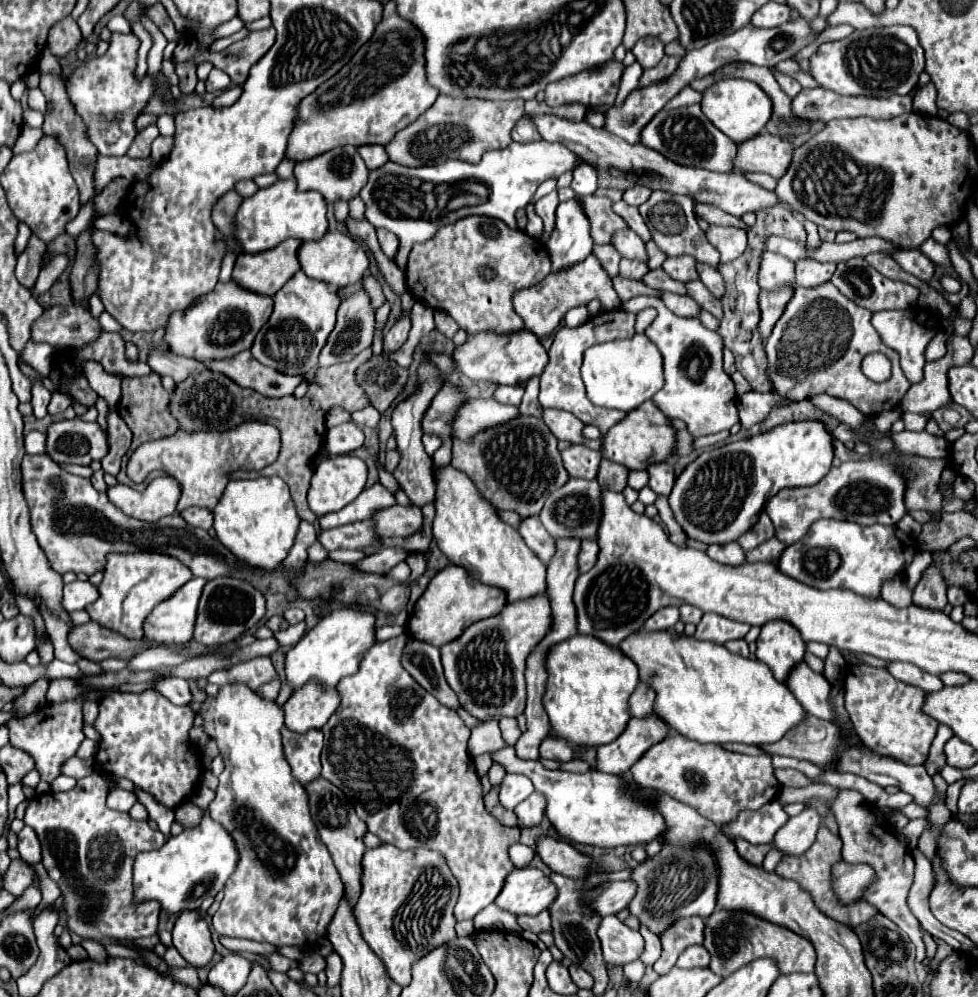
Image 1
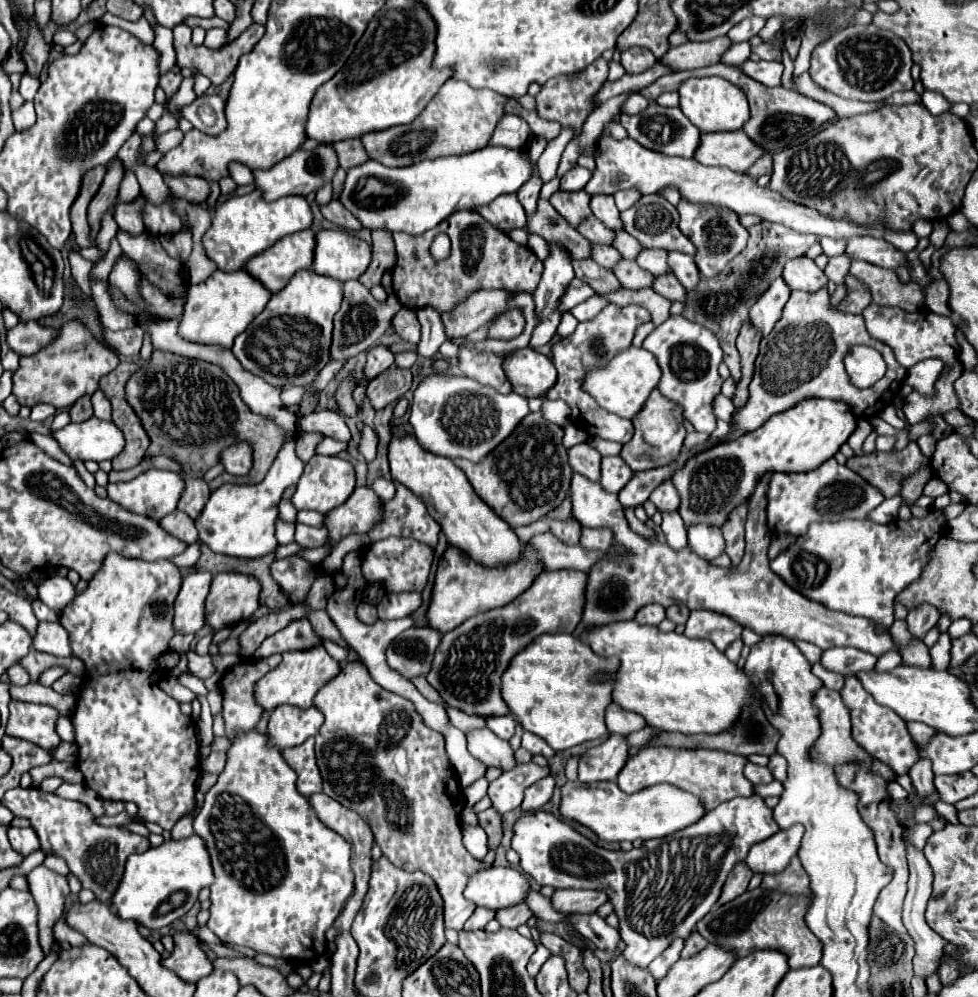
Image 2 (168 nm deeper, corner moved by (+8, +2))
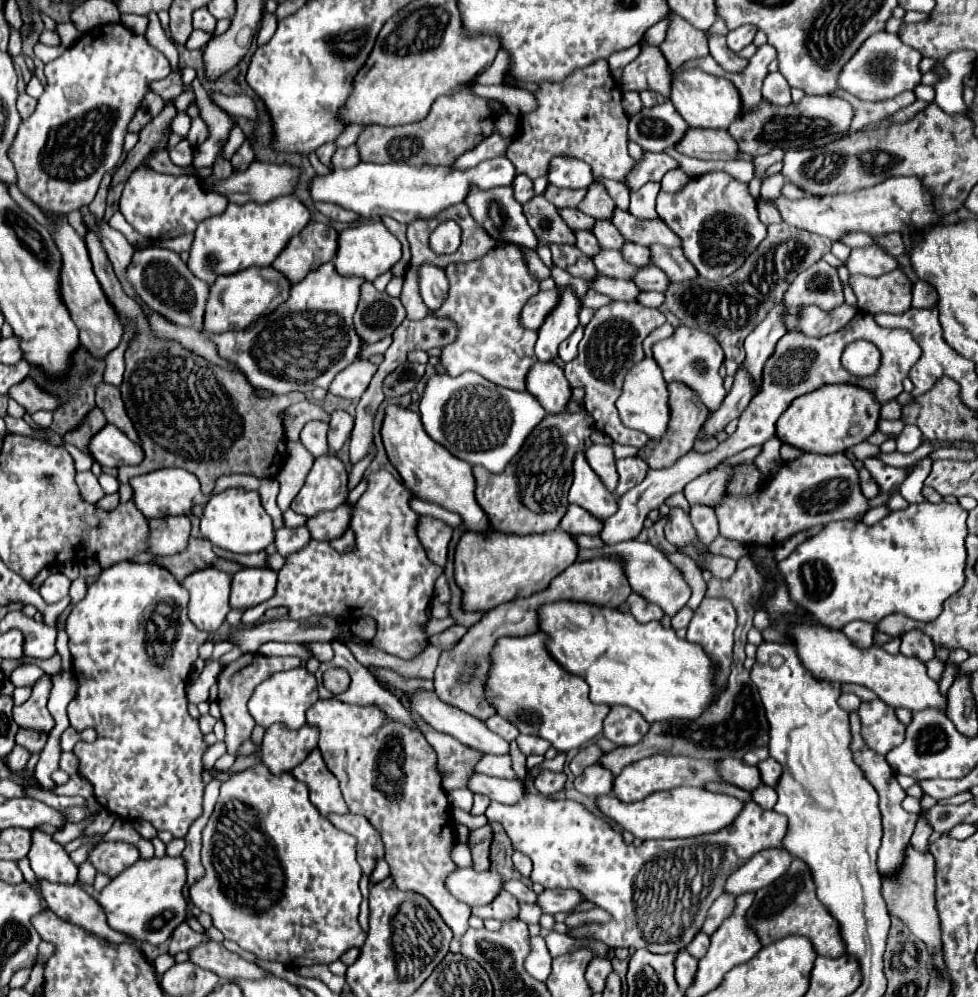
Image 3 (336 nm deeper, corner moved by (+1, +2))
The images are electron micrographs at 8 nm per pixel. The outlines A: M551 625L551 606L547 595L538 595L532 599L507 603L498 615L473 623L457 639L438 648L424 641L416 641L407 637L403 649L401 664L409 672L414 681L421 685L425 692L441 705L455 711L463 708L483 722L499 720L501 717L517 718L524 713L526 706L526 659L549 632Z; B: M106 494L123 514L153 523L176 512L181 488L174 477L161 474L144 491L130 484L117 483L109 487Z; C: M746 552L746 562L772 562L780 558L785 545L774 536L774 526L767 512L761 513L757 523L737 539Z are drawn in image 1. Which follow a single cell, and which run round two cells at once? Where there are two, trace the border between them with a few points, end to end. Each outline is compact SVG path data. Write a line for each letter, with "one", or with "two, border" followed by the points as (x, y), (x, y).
A: two, border (440, 648), (439, 656), (444, 678), (456, 694), (461, 707)
B: one
C: two, border (774, 536), (760, 544), (746, 552)

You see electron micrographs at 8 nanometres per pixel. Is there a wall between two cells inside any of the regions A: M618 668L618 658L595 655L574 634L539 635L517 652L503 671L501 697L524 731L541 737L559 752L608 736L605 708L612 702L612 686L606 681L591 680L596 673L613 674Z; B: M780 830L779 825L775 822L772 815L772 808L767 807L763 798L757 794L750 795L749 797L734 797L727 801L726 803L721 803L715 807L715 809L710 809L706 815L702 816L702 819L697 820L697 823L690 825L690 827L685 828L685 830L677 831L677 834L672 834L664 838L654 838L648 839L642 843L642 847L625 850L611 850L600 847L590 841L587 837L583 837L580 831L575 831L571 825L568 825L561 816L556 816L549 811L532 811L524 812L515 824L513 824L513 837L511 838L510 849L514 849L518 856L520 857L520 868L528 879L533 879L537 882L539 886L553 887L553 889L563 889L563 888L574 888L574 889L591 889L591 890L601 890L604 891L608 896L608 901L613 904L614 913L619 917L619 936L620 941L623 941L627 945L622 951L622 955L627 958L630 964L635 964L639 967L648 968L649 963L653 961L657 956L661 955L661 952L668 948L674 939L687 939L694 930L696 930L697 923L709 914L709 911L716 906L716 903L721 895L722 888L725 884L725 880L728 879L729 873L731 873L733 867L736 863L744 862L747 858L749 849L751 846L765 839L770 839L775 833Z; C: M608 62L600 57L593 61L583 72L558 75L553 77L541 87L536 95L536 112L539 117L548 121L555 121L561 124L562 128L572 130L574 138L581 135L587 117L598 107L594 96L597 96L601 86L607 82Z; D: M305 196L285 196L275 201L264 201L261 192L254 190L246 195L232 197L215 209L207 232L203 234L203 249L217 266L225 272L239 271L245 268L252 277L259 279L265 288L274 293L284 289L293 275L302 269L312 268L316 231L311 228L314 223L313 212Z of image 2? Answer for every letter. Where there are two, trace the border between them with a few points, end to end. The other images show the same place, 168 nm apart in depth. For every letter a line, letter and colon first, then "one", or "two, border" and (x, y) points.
A: one
B: one
C: one
D: two, border (310, 228), (303, 228), (279, 238), (265, 250), (252, 257), (244, 265), (245, 267)

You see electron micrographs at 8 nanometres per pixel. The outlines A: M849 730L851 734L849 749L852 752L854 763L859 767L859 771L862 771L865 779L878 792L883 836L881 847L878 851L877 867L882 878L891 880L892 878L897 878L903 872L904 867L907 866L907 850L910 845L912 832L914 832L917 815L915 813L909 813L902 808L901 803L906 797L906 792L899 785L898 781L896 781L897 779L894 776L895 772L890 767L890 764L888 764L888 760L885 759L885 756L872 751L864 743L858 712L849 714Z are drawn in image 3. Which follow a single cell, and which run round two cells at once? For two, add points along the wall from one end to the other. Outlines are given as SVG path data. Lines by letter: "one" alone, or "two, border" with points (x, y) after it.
A: one

